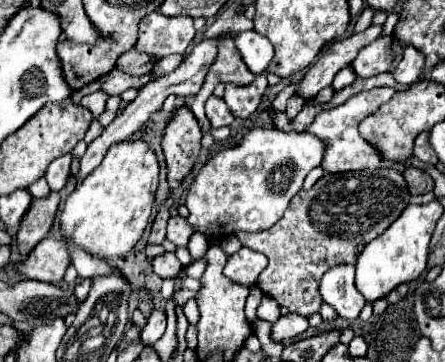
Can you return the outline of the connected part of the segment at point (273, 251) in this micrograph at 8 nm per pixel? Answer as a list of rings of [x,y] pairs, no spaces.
[[[392,168],[324,174],[310,190],[300,190],[294,196],[284,216],[270,230],[240,232],[236,236],[242,246],[268,256],[268,268],[258,276],[256,286],[290,312],[308,316],[320,310],[322,296],[318,282],[322,274],[342,262],[354,264],[362,248],[378,238],[408,204],[410,192],[406,182]]]

